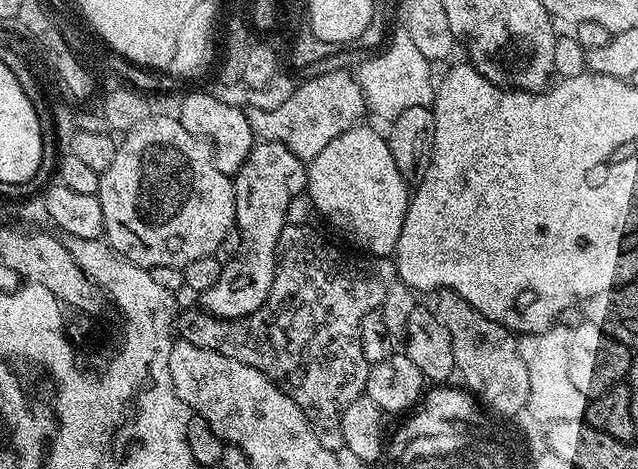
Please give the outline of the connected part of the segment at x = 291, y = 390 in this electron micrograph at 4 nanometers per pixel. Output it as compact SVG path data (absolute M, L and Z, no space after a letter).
M307 194L294 198L294 202L290 202L290 210L286 210L286 222L278 238L274 286L263 306L254 310L254 314L246 314L237 320L212 316L199 306L185 307L176 318L174 332L179 339L194 342L194 346L226 354L226 358L234 358L266 374L277 388L298 402L315 428L322 446L337 453L343 448L340 419L346 406L362 394L370 367L368 359L362 354L362 342L358 342L362 318L380 309L386 290L397 283L398 277L395 263L387 255L361 254L351 247L343 248L335 238Z

